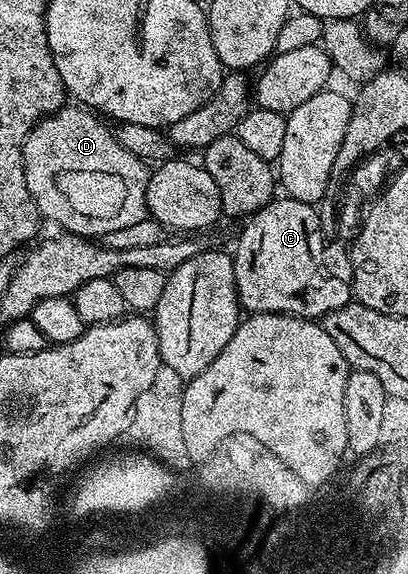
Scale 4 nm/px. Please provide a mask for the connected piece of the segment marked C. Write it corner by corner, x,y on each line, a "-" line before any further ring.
276,197
242,224
243,232
235,243
233,258
235,288
244,312
295,315
299,319
319,321
333,309
352,302
350,282
342,283
323,268
325,232
320,212
315,210
312,204

